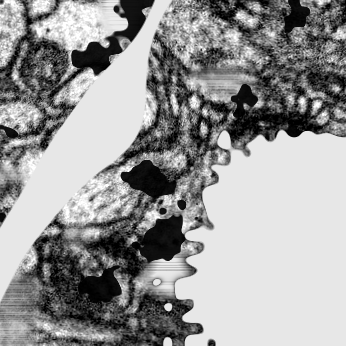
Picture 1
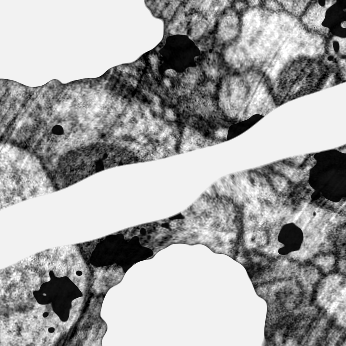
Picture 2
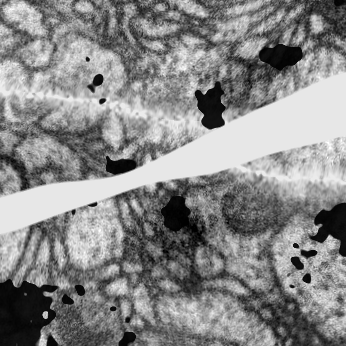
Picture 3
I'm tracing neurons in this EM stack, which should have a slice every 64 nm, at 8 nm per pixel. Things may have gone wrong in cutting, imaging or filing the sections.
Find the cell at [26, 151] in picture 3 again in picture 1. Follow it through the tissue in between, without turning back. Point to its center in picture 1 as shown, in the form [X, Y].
[15, 117]

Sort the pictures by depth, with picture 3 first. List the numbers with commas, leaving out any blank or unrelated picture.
3, 1, 2

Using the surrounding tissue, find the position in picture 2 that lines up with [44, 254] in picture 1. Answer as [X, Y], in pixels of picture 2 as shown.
[304, 291]

